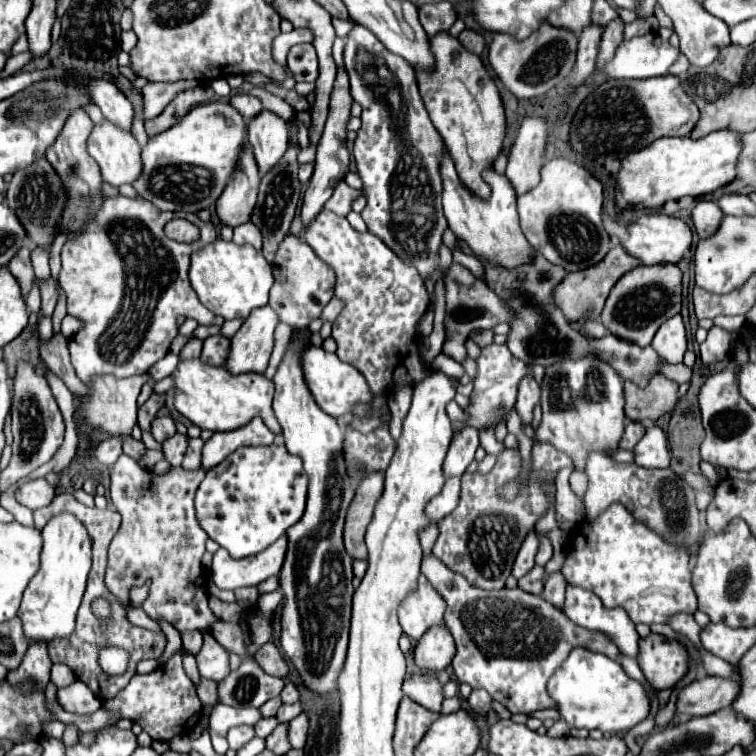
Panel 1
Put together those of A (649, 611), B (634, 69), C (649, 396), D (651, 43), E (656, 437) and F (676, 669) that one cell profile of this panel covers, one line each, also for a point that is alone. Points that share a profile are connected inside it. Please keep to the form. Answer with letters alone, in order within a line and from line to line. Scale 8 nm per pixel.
A
B D
C
E
F

